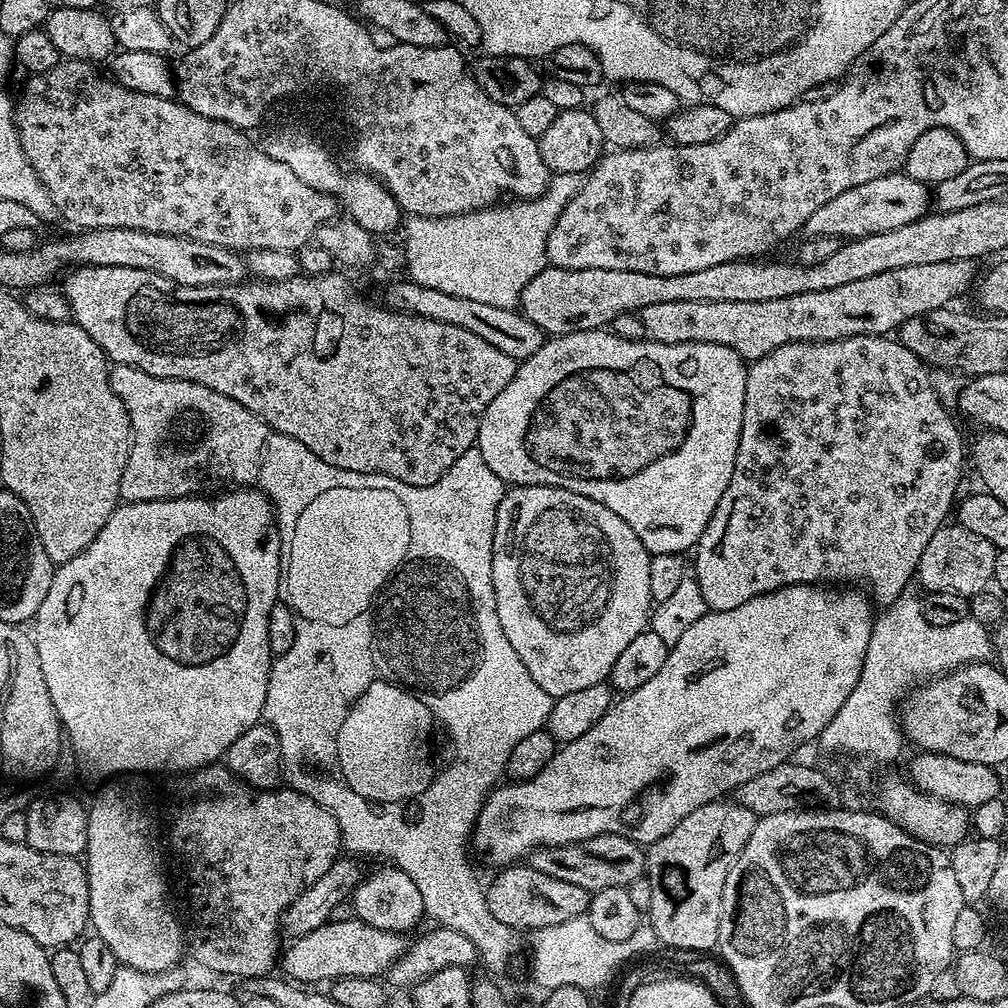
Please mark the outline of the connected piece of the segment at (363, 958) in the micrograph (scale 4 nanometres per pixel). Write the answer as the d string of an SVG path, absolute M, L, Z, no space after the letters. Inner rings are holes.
M358 919L350 920L332 920L327 924L318 926L318 930L310 930L310 934L295 937L295 940L289 950L283 953L282 968L284 964L283 975L287 979L301 986L320 986L323 980L335 982L341 980L343 976L370 976L380 978L387 973L390 965L394 963L403 954L406 941L405 937L399 932L387 932L378 930L366 922Z

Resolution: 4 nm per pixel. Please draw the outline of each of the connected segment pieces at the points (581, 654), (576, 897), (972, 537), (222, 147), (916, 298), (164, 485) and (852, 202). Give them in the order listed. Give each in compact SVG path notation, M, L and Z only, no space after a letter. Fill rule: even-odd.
M521 484L505 491L494 526L492 581L494 602L498 606L498 622L502 622L502 630L506 633L510 646L514 646L518 658L522 658L522 666L530 670L530 678L534 678L534 682L538 682L538 686L542 686L542 690L554 698L574 694L574 690L586 690L586 686L605 683L612 675L614 662L618 662L618 654L622 654L626 645L649 627L654 607L650 594L650 553L646 546L642 546L638 534L634 534L634 530L630 530L630 526L626 526L626 522L622 522L622 518L618 518L618 514L614 514L614 510L605 504L599 504L565 488L551 488L541 484Z
M504 866L497 872L500 873L493 878L492 885L489 883L486 888L490 914L514 930L553 928L588 911L590 894L580 886L559 881L529 866Z
M955 522L945 523L926 542L926 550L922 550L922 558L916 567L915 579L920 580L924 592L949 592L959 596L973 596L985 591L992 584L994 574L994 558L998 549L986 538L978 538L978 534L970 534L970 530L961 528Z
M67 58L61 59L59 64L53 66L50 70L45 72L38 72L27 77L28 81L24 84L24 89L20 92L20 100L15 101L14 104L14 119L16 122L16 130L20 134L20 145L22 150L26 154L29 164L32 165L33 170L38 174L38 178L46 186L48 196L54 198L54 206L58 206L61 217L66 221L69 220L73 224L73 229L87 230L90 228L134 228L136 230L146 230L147 232L161 232L162 234L174 234L175 236L189 236L191 240L197 240L198 242L206 242L207 244L213 244L214 246L222 246L223 248L230 248L233 251L243 251L249 249L256 250L276 250L276 251L288 251L295 253L297 250L304 247L315 237L317 230L322 225L327 224L328 221L337 219L338 216L338 201L335 196L327 196L325 192L319 192L314 190L314 186L306 186L306 182L302 182L302 178L298 178L298 174L294 174L294 170L290 170L290 166L286 166L282 162L278 162L273 156L269 156L267 151L263 147L251 148L248 145L248 140L243 131L239 128L227 124L226 122L218 122L217 120L211 120L206 118L202 114L198 114L194 110L190 110L185 104L181 104L179 99L172 98L167 100L164 94L155 96L154 94L138 94L134 90L130 90L126 86L122 86L118 81L112 79L111 75L99 72L95 63L86 60L70 60Z
M951 260L930 262L926 266L902 266L902 270L886 270L882 274L870 274L870 278L858 278L858 282L846 282L846 286L834 286L834 290L814 290L806 294L794 294L790 298L774 298L770 302L657 302L638 313L644 323L644 334L649 340L677 344L678 342L714 342L718 346L730 346L745 362L762 359L766 354L786 346L790 342L826 342L841 340L847 336L883 336L899 329L902 322L930 310L947 308L963 292L973 291L978 280L975 260Z
M112 364L108 377L114 394L122 398L130 414L132 427L132 445L120 483L121 501L133 504L216 494L221 490L251 485L259 477L260 459L270 429L254 413L246 410L246 406L234 402L234 398L226 398L226 394L218 394L218 390L210 390L210 386L202 386L198 382L158 378L154 374L146 374L146 370L125 364Z
M901 170L886 174L882 178L874 178L874 182L862 182L862 186L854 186L838 194L838 198L826 202L826 206L818 206L818 210L814 210L814 214L810 214L810 218L804 223L803 231L808 232L809 237L827 236L843 238L845 241L857 240L859 236L898 230L898 226L920 220L929 215L929 212L929 185L910 178L907 172Z

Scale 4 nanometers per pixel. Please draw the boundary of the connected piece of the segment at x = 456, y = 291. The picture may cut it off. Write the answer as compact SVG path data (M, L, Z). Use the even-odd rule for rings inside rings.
M557 172L549 179L547 190L533 200L516 198L511 202L497 202L490 208L479 208L457 216L412 216L409 224L407 221L402 228L407 275L415 284L430 290L443 290L445 294L471 298L474 302L486 302L489 306L516 308L530 278L537 276L548 264L546 242L550 238L550 230L554 230L558 214L562 214L566 202L570 202L570 198L574 198L574 194L578 194L583 185L584 176L581 173Z

